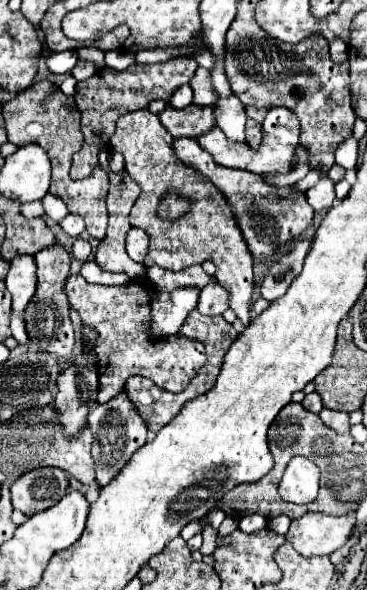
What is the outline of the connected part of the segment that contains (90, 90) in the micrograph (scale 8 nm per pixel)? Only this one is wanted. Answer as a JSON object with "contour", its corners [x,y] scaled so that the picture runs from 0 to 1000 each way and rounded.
{"contour":[[[512,97],[469,100],[458,107],[425,107],[425,110],[387,110],[365,107],[343,120],[316,120],[316,117],[278,117],[256,131],[213,141],[213,158],[207,158],[207,178],[223,192],[223,225],[229,225],[229,249],[196,266],[196,283],[191,283],[191,300],[196,303],[229,303],[245,300],[251,286],[267,276],[267,256],[272,249],[294,249],[300,232],[311,229],[316,202],[338,195],[343,188],[371,188],[387,181],[403,181],[414,168],[441,168],[458,171],[463,161],[474,158],[480,147],[501,144],[518,137],[518,131],[534,120],[534,103]]]}

